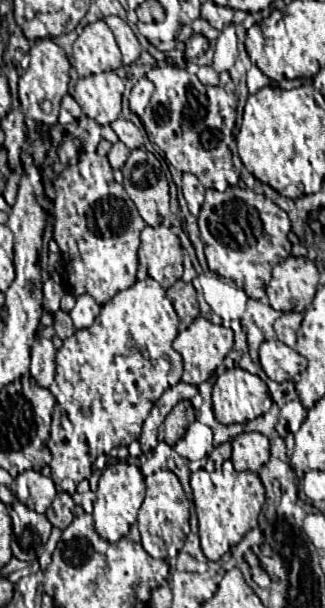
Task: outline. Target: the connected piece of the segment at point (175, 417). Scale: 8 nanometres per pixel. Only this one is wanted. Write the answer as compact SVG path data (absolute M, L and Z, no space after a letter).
M188 400L178 402L172 412L166 416L164 420L164 442L174 446L186 432L186 428L196 420L194 416L194 408Z

